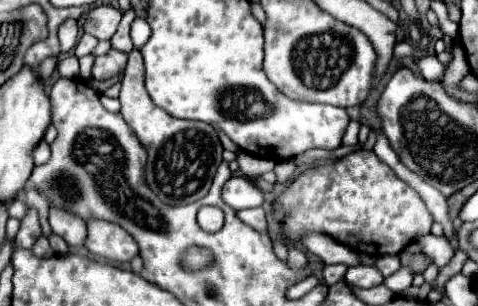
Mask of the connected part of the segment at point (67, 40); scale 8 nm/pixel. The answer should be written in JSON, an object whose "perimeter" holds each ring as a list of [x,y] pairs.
{"perimeter":[[[66,20],[60,24],[58,38],[60,38],[60,50],[70,52],[70,46],[74,46],[74,40],[78,36],[78,22],[76,20]]]}

